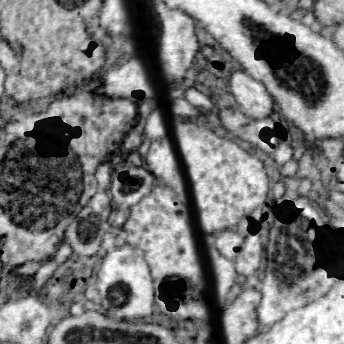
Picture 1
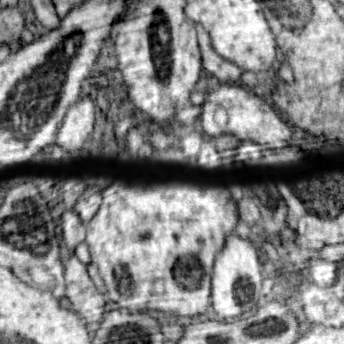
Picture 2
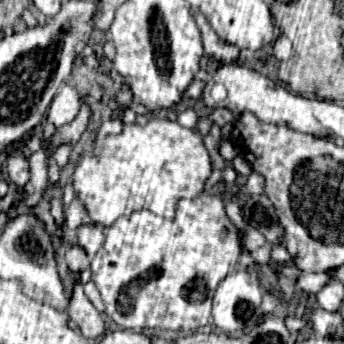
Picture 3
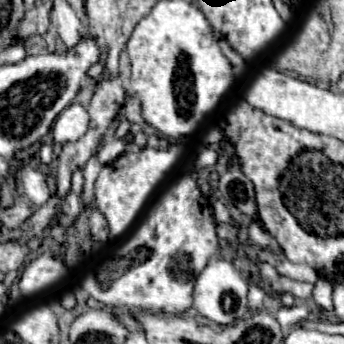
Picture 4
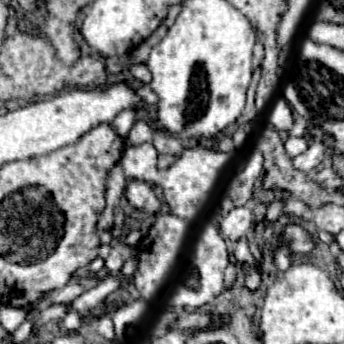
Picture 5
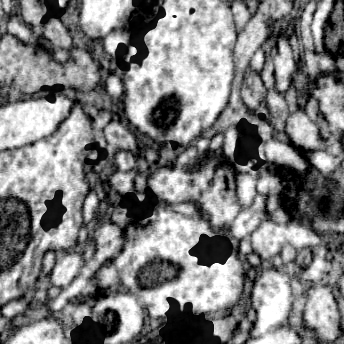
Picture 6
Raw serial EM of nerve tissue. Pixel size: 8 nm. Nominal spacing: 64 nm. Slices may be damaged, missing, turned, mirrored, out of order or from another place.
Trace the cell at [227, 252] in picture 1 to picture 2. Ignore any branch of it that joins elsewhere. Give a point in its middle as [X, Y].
[87, 204]

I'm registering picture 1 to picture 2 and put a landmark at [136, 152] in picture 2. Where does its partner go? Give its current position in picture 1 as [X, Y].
[196, 121]

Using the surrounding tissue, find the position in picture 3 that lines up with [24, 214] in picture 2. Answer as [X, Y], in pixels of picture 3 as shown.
[26, 230]

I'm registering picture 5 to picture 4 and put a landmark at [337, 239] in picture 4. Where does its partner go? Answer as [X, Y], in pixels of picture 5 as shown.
[17, 260]

